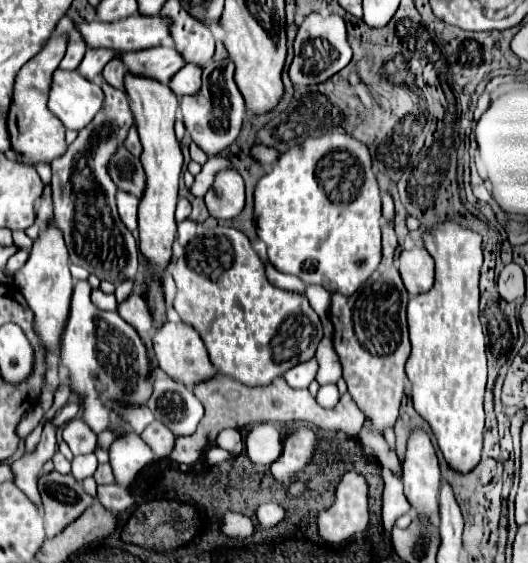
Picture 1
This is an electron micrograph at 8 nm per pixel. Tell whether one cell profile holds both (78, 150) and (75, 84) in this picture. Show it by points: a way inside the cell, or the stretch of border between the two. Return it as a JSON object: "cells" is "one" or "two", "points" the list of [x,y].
{"cells":"two","points":[[78,132],[89,125],[95,118],[95,115],[101,110],[104,93],[99,81]]}

